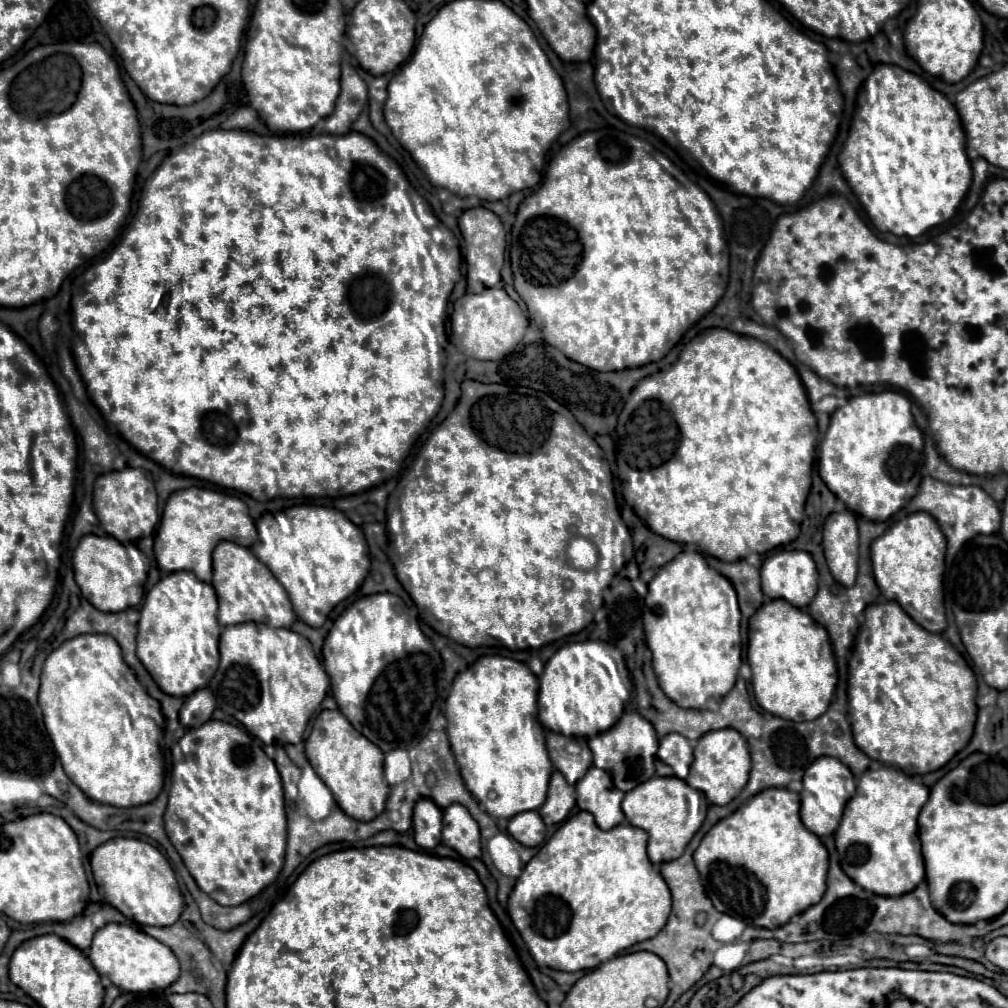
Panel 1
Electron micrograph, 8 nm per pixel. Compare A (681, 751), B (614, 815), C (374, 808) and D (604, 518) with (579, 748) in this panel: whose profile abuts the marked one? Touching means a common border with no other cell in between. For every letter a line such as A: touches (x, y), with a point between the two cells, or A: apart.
A: apart
B: touches (584, 774)
C: apart
D: apart

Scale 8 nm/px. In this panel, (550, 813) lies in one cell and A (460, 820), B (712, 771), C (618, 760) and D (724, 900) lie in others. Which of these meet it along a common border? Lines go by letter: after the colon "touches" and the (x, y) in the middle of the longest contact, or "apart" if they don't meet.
A: apart
B: apart
C: apart
D: apart

